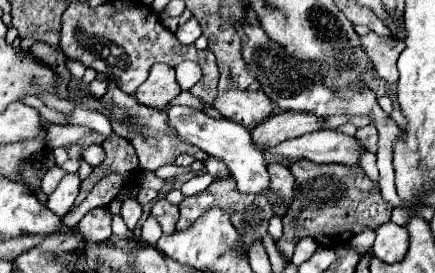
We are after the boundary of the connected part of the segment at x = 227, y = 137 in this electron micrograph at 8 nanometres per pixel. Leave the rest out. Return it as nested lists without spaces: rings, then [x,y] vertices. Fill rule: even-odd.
[[[172,107],[168,111],[168,127],[176,131],[178,139],[200,147],[208,155],[220,157],[228,165],[230,175],[236,179],[238,191],[264,193],[266,197],[270,197],[270,177],[268,177],[266,163],[264,163],[264,155],[252,145],[248,129],[228,119],[212,119],[206,113],[190,109],[190,107]]]

